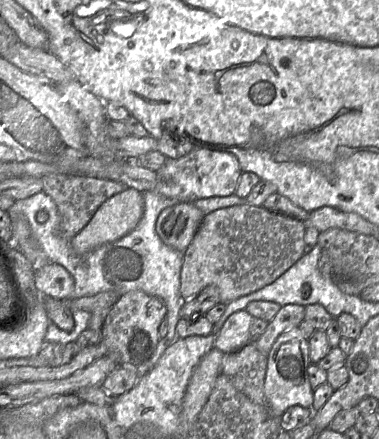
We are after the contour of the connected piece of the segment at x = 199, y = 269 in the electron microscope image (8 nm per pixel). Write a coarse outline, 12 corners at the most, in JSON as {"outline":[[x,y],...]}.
{"outline":[[249,204],[206,214],[182,298],[228,303],[305,254],[306,222]]}

